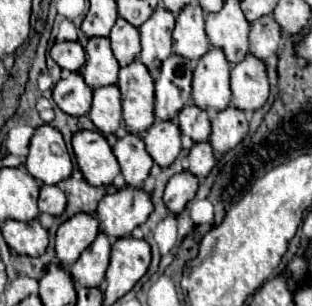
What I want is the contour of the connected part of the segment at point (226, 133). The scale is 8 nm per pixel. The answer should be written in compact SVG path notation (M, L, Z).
M228 105L226 109L218 111L212 117L212 133L210 133L210 143L216 155L220 157L232 147L236 147L246 137L248 129L250 129L250 123L242 109Z

